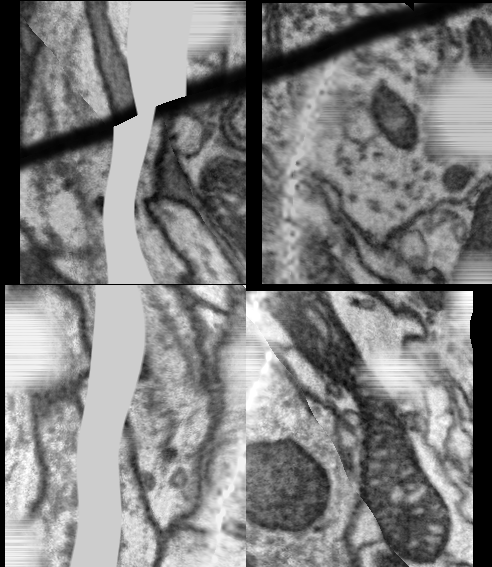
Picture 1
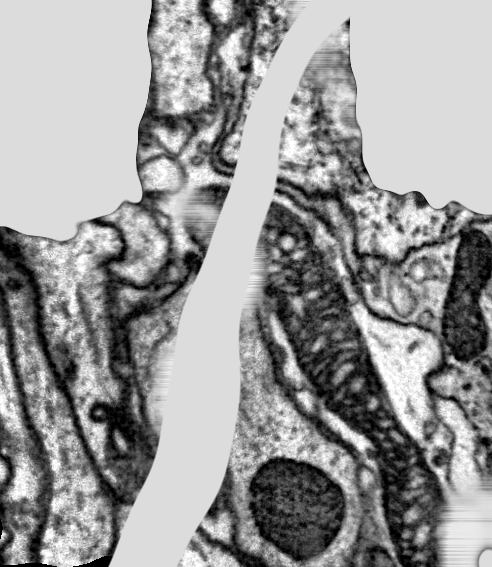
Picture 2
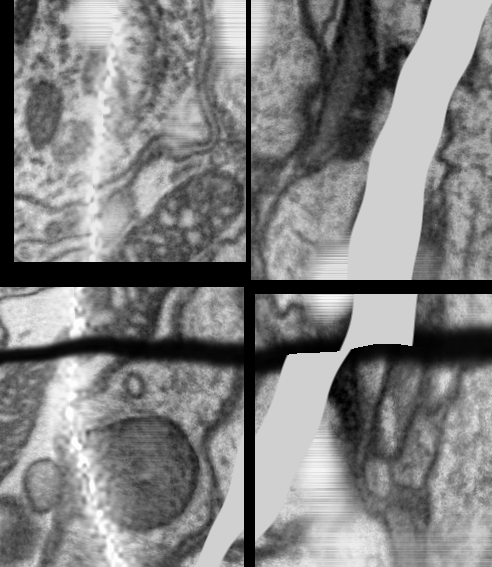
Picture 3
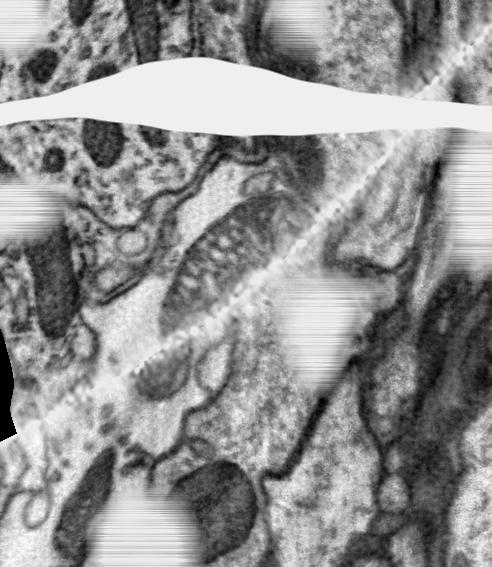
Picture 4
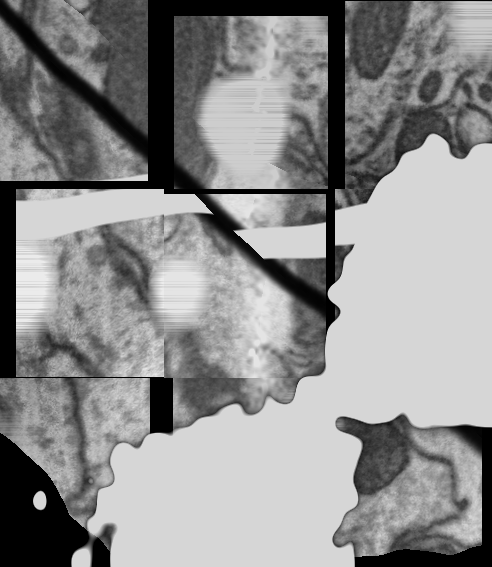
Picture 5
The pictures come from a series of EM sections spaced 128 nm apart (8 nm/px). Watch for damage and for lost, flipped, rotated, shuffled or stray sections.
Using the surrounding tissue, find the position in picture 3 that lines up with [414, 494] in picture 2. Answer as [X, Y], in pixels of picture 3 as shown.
[4, 417]

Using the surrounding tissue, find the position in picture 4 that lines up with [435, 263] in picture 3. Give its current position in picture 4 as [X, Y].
[444, 245]

